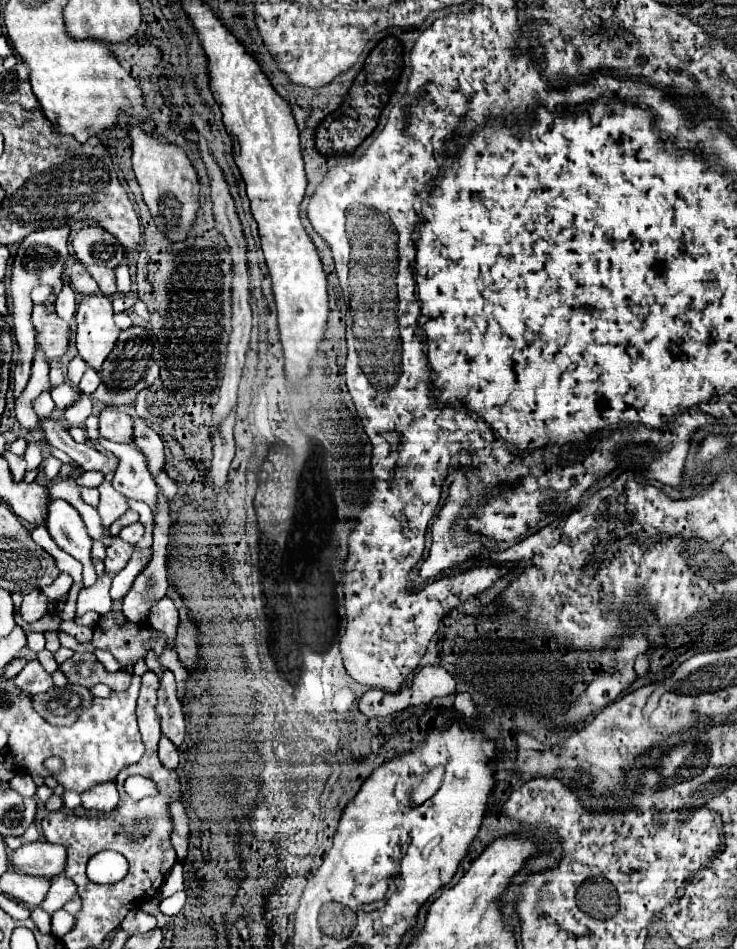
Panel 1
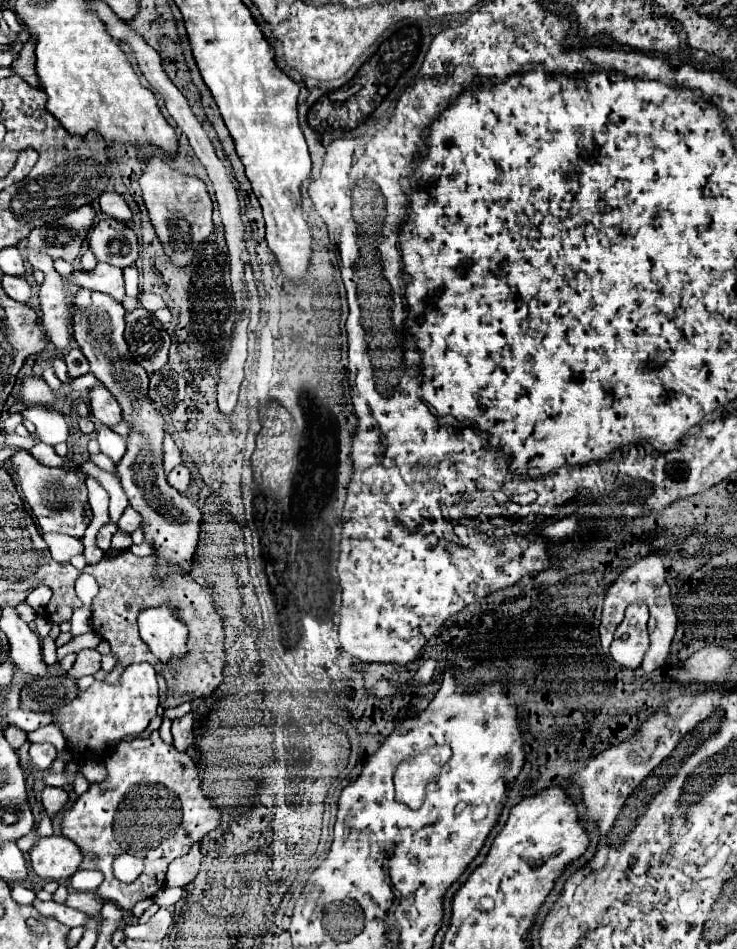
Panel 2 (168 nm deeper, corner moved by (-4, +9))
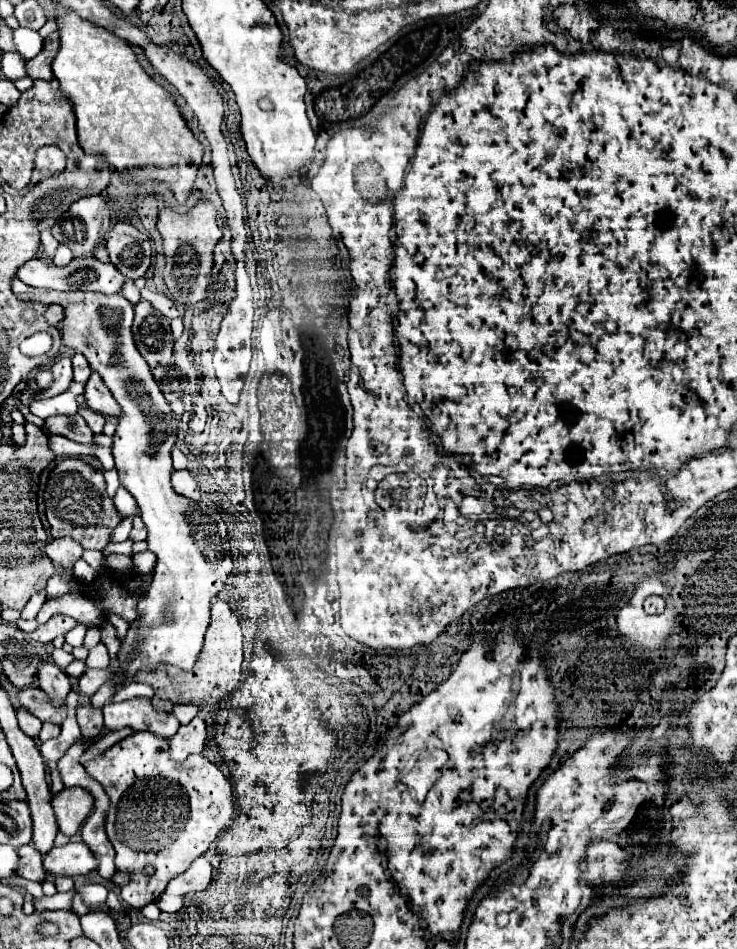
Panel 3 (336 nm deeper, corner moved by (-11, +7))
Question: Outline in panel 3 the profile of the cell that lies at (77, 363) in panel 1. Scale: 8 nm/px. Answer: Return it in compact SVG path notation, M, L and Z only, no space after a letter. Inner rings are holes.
M76 353L76 355L72 357L72 363L74 363L74 381L86 383L86 379L88 379L90 373L92 373L92 369L90 369L88 363L86 363L86 357Z

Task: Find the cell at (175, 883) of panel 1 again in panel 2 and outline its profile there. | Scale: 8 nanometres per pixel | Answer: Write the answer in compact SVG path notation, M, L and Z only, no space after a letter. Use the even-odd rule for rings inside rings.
M163 887L159 889L155 895L153 895L153 901L159 905L159 907L171 907L175 905L181 897L183 897L185 889L183 887Z

